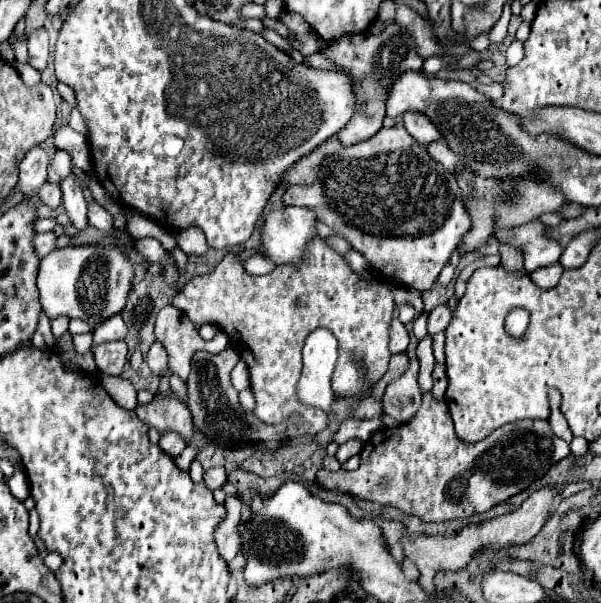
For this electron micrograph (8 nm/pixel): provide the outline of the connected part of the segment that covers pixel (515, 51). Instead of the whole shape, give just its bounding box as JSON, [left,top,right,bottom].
[507,41,523,67]

